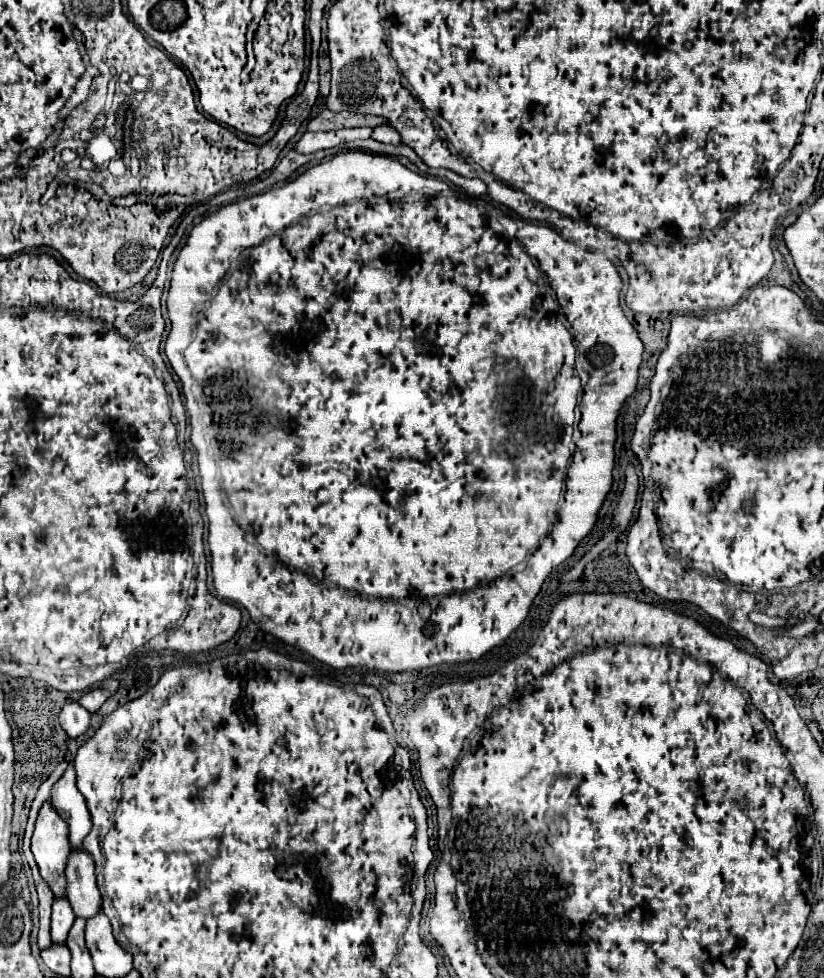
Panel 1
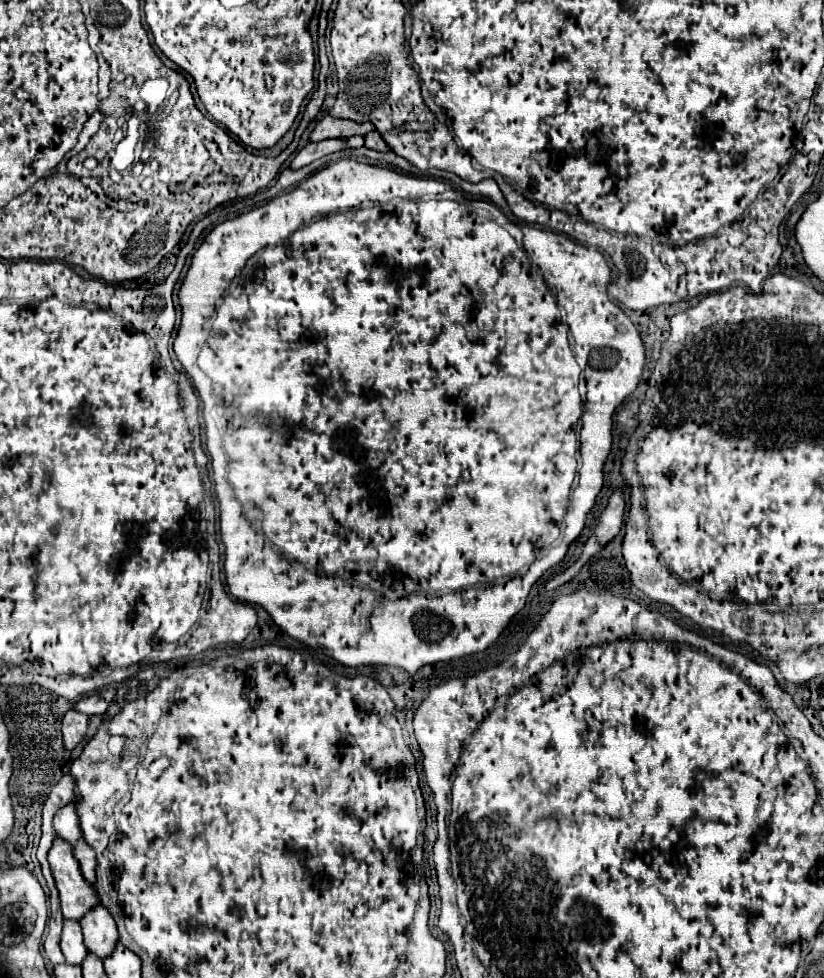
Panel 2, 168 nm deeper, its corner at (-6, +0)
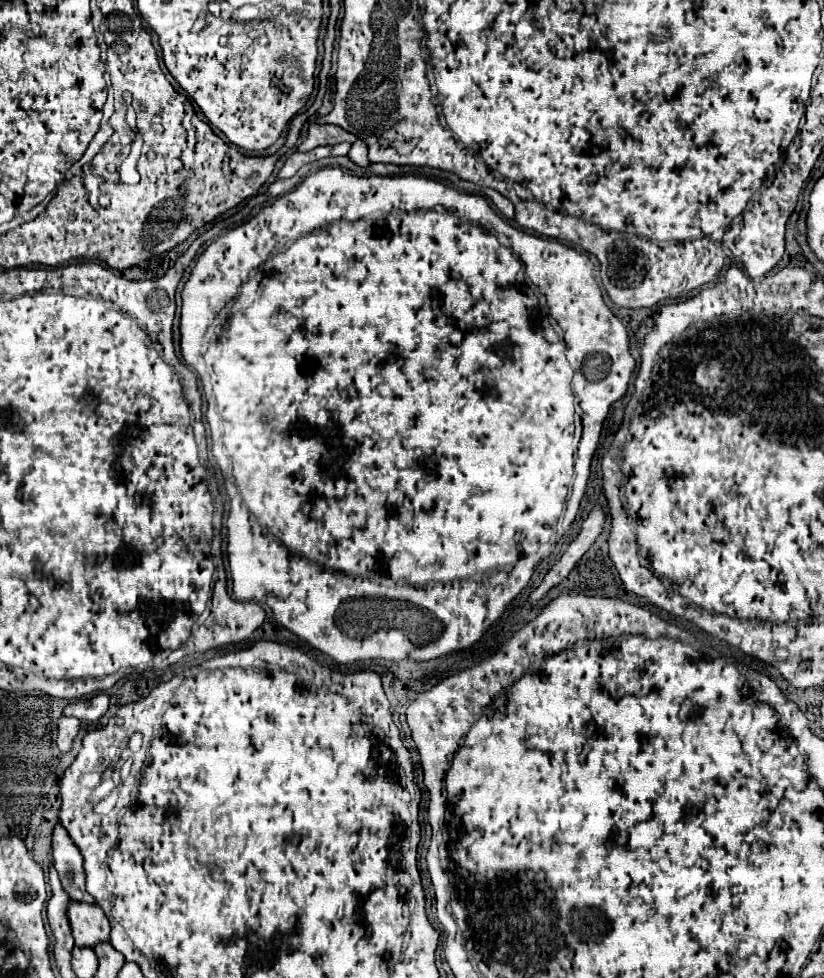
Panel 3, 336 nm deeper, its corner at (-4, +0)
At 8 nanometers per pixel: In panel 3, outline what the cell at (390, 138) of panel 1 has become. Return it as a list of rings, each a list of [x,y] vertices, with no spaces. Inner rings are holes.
[[[357,140],[351,150],[349,150],[349,158],[353,162],[357,162],[359,166],[369,166],[369,158],[367,158],[367,144],[363,144],[363,140]]]

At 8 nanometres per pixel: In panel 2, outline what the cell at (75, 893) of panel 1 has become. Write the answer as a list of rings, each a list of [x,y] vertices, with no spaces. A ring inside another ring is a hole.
[[[101,904],[101,908],[93,908],[93,912],[89,912],[89,916],[85,916],[85,920],[81,920],[81,928],[83,928],[83,936],[85,936],[85,946],[99,960],[105,960],[115,950],[115,946],[119,942],[117,926],[115,926],[113,916],[109,912],[105,912],[103,904]]]

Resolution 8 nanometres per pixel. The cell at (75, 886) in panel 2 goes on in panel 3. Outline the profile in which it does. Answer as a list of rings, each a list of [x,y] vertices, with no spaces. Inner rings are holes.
[[[73,900],[67,906],[67,918],[71,920],[71,930],[73,930],[73,938],[77,946],[89,946],[93,948],[97,942],[109,940],[109,920],[105,916],[105,912],[101,912],[101,908],[97,904],[75,904]]]

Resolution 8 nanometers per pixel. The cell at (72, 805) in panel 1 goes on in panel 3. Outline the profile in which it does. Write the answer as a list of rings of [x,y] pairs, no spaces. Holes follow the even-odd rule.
[[[57,824],[53,830],[53,862],[69,898],[79,902],[93,902],[93,896],[85,890],[83,856],[79,848],[71,844],[67,830],[61,824]]]

